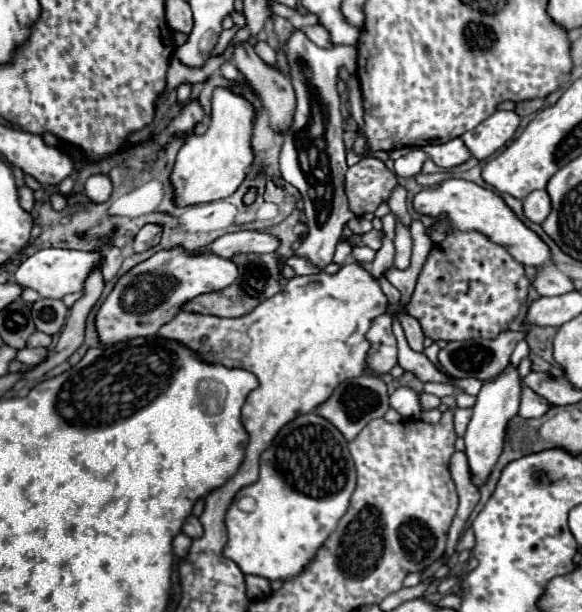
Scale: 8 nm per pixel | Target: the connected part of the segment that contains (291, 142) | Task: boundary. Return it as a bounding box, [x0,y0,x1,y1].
[281,31,357,269]

